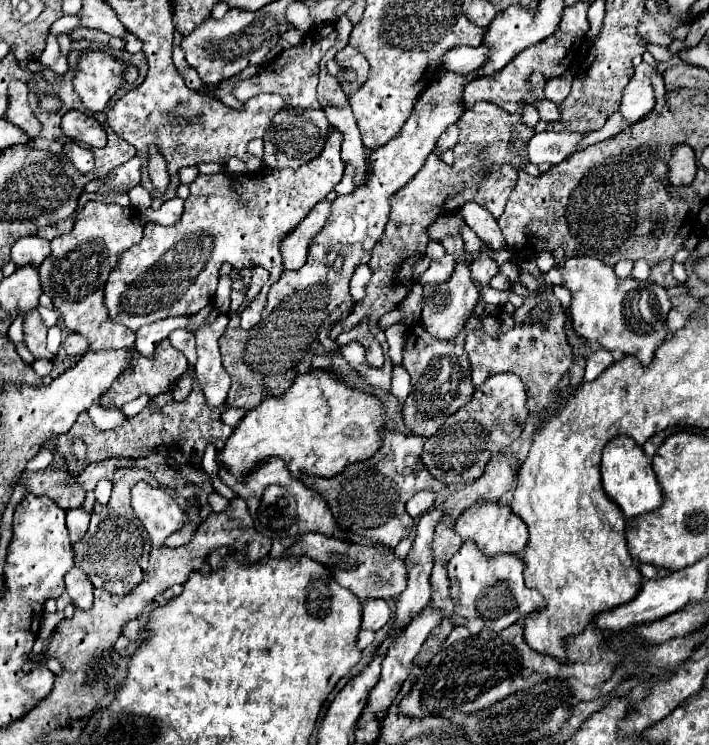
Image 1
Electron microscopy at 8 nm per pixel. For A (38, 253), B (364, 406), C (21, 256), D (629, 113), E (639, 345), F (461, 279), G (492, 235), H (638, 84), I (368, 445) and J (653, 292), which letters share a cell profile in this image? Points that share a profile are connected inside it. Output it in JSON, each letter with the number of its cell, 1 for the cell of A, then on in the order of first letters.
{"A":1,"B":2,"C":1,"D":3,"E":4,"F":5,"G":6,"H":3,"I":2,"J":4}

